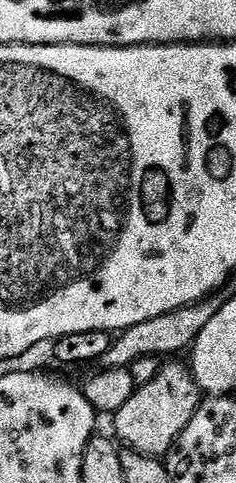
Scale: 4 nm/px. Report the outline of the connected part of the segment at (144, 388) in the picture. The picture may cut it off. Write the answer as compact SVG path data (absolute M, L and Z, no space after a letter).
M173 359L162 364L161 369L151 382L139 385L137 390L119 407L119 411L112 418L116 440L125 449L134 449L147 457L164 458L172 449L175 439L191 423L191 415L201 406L203 394L195 383L188 364Z

